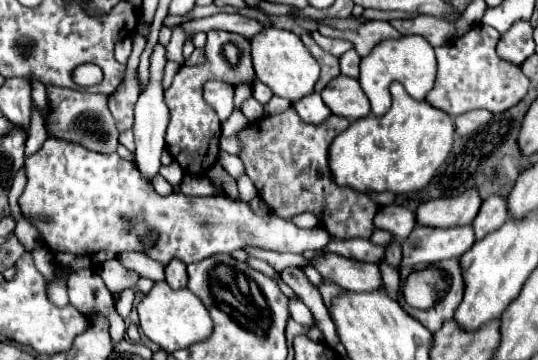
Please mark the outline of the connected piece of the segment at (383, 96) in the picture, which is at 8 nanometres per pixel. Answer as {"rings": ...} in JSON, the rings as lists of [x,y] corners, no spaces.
{"rings":[[[402,37],[402,41],[384,41],[372,49],[360,63],[360,87],[370,99],[372,115],[382,117],[390,107],[390,83],[398,81],[406,87],[408,95],[416,101],[424,101],[436,81],[436,57],[432,45],[424,37]]]}

